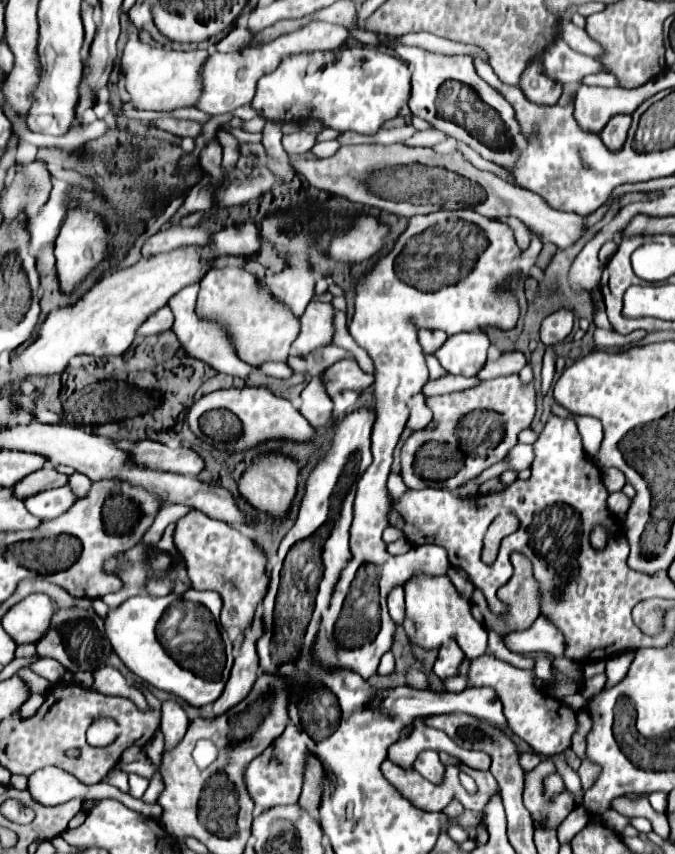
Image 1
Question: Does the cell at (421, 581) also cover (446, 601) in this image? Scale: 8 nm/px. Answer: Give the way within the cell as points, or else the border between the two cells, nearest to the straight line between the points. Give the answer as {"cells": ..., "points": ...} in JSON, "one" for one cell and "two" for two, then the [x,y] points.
{"cells":"one","points":[[434,590]]}

